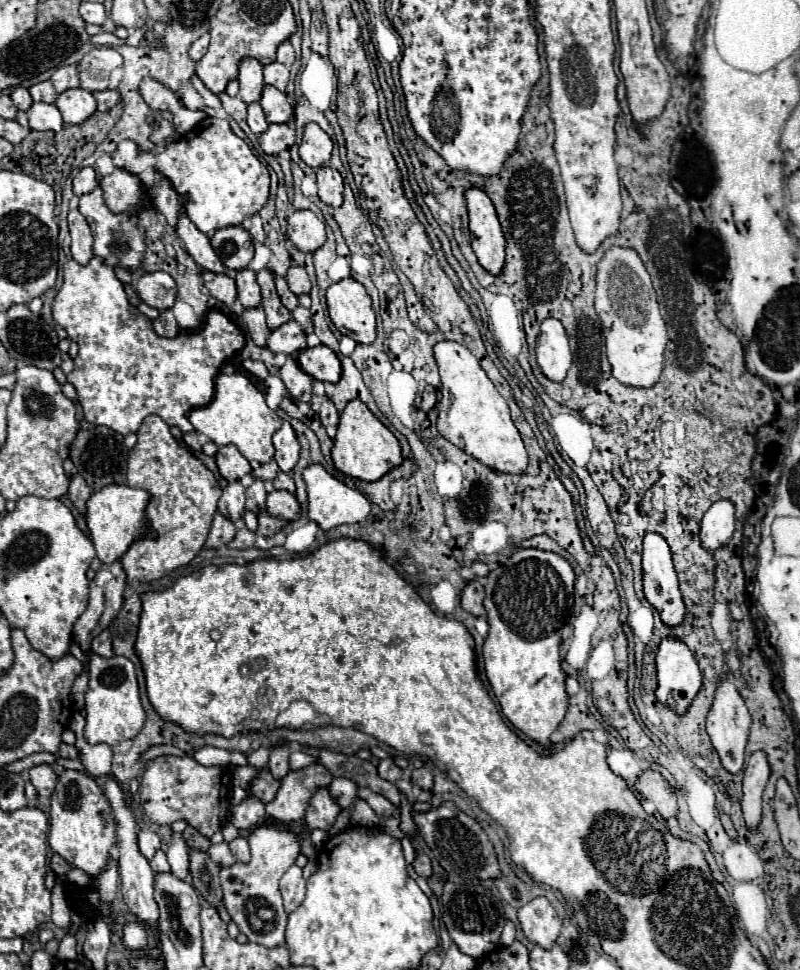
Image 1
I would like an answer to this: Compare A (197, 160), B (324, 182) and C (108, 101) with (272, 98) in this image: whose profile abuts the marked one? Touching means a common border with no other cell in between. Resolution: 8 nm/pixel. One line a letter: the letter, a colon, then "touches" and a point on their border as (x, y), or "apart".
A: apart
B: apart
C: apart

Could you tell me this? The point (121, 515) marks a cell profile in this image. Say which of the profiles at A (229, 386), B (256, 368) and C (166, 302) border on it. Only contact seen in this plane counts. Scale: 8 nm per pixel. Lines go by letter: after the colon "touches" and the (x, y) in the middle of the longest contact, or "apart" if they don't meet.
A: apart
B: apart
C: apart

